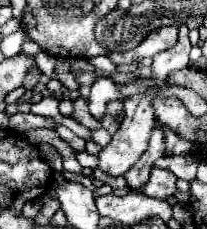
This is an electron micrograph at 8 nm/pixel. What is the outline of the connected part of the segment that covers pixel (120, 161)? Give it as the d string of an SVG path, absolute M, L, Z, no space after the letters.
M142 94L142 96L136 96L136 98L130 98L124 102L124 110L126 110L126 118L124 122L120 124L118 132L112 136L110 144L104 146L100 152L98 152L98 168L110 176L124 176L132 166L134 162L146 152L148 148L148 140L150 140L150 134L156 126L156 120L154 120L154 112L152 112L152 98Z

